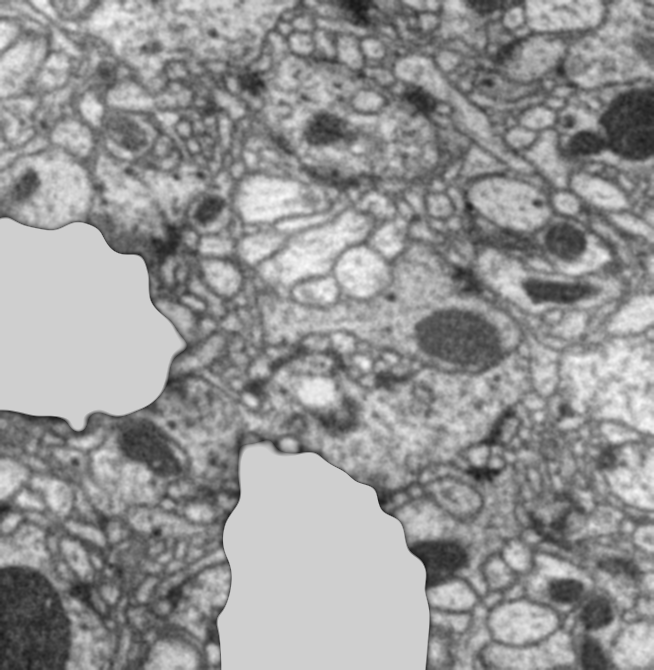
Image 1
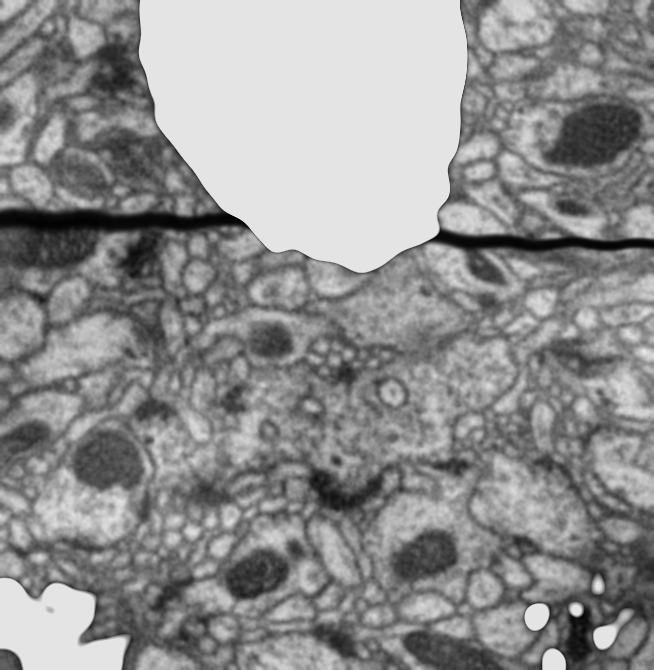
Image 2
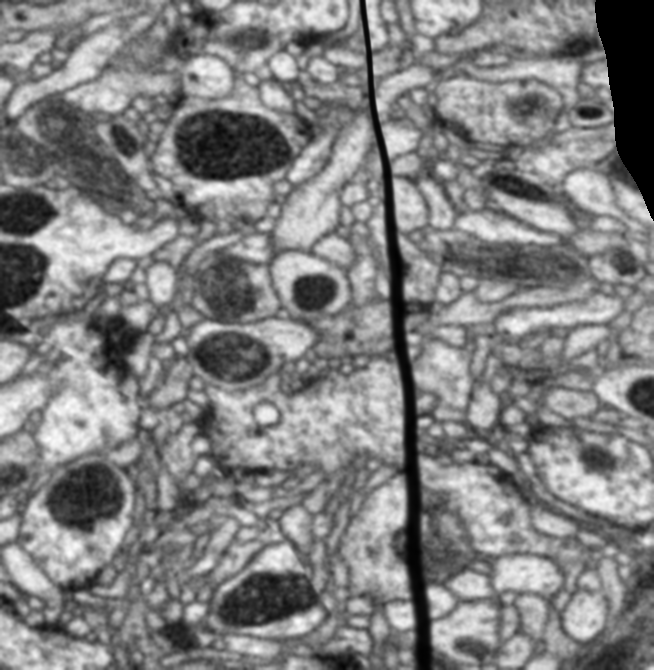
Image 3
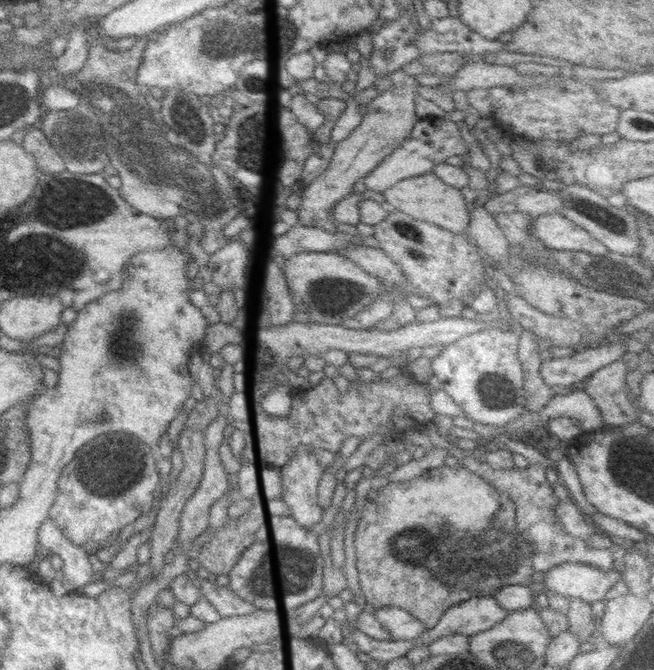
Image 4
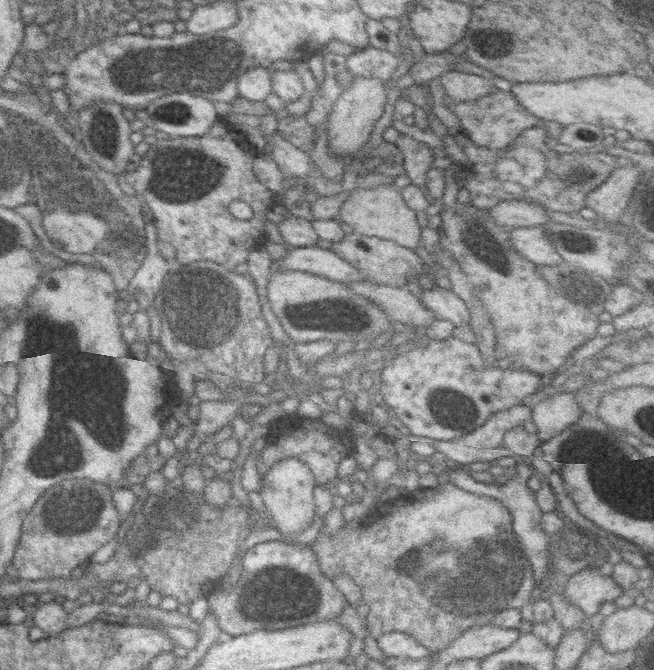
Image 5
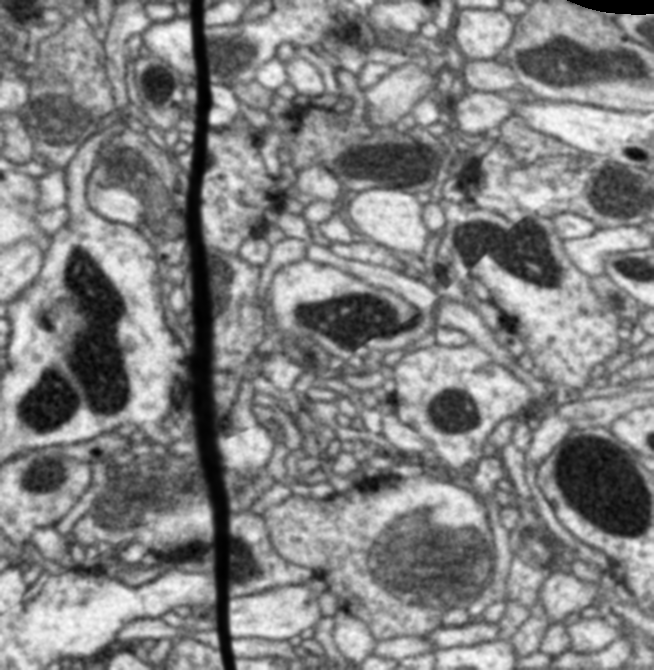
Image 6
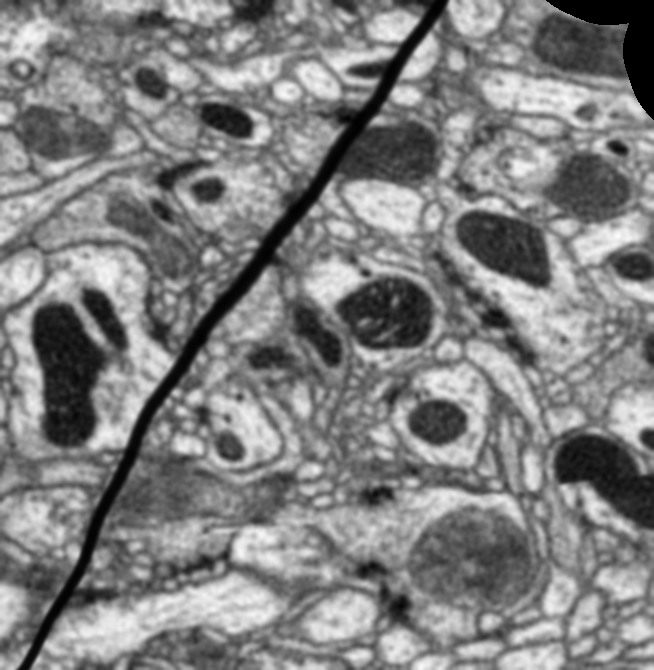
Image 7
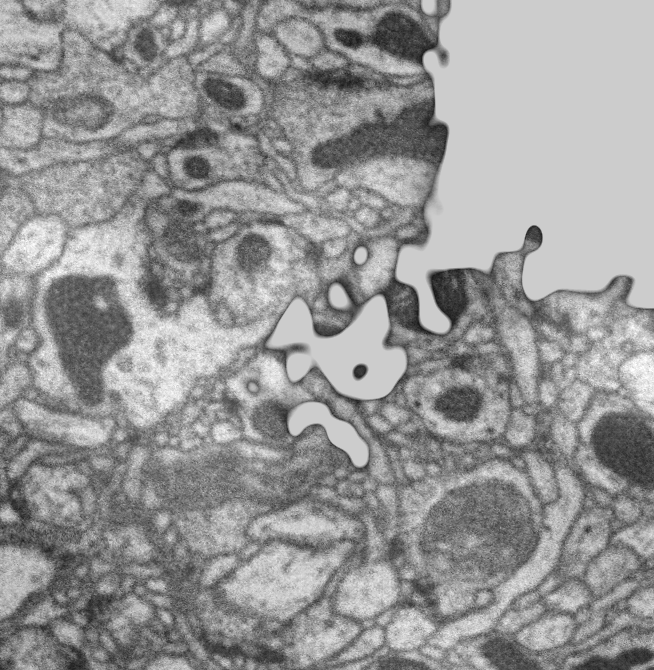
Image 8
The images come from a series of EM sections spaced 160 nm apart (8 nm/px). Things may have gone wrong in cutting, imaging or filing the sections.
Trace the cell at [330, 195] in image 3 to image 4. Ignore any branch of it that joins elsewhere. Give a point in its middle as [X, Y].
[391, 117]

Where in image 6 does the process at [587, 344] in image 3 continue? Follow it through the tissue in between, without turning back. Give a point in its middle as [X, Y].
[552, 430]

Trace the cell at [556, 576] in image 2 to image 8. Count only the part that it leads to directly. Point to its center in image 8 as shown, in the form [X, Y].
[648, 537]

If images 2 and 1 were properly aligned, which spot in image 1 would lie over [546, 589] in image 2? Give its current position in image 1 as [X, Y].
[564, 588]

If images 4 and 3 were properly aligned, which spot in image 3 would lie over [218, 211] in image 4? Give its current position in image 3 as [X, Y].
[150, 217]

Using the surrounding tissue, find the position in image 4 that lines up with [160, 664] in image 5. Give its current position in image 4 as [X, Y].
[181, 629]

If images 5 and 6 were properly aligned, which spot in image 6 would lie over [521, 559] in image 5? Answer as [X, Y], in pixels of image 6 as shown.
[487, 559]

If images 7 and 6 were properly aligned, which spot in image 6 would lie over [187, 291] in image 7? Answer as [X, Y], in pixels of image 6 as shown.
[184, 269]

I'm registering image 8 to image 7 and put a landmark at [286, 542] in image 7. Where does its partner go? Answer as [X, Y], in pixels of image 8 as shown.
[298, 530]

